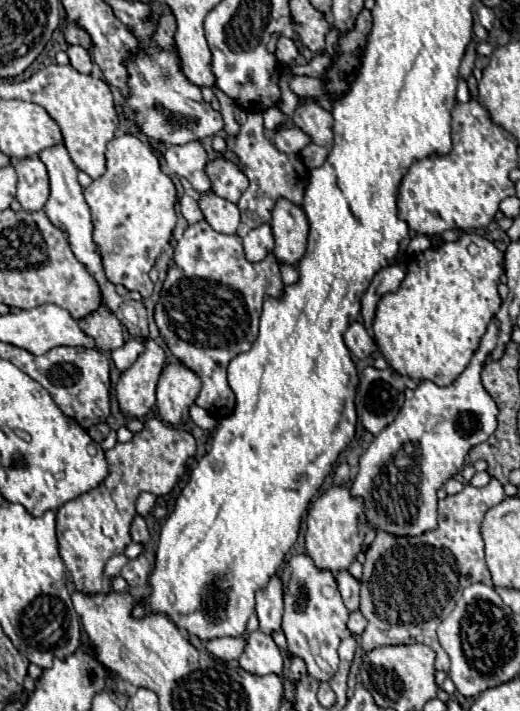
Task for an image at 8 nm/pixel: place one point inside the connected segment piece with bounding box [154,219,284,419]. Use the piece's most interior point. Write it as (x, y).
(212, 297)

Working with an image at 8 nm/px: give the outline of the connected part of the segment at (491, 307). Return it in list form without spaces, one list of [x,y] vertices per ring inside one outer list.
[[[462,233],[456,243],[430,247],[428,251],[410,259],[400,289],[396,293],[386,293],[380,299],[372,325],[374,341],[388,365],[396,373],[416,381],[432,381],[436,385],[452,383],[470,363],[488,321],[500,309],[502,301],[498,295],[498,285],[502,273],[502,253],[494,247],[494,243],[474,233]]]

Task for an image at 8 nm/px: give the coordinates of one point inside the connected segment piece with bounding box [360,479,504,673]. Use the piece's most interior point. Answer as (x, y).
(408, 587)

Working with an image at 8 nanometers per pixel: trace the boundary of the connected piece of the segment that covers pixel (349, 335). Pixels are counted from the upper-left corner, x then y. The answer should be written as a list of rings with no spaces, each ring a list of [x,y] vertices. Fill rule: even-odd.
[[[354,321],[354,323],[346,329],[346,333],[344,333],[344,343],[346,343],[346,347],[348,347],[358,359],[366,359],[366,357],[376,349],[376,345],[374,345],[374,341],[370,339],[370,335],[366,333],[364,325],[358,323],[358,321]]]

